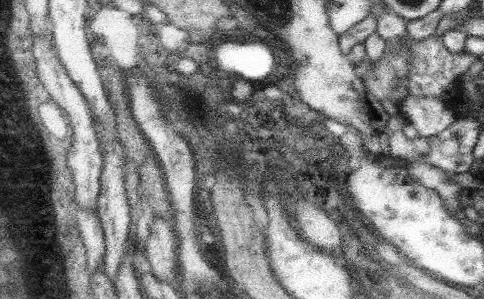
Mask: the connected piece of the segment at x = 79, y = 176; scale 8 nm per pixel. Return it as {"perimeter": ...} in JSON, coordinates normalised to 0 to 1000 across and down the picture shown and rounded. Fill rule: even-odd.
{"perimeter":[[[83,110],[68,124],[68,151],[64,161],[66,191],[72,201],[72,241],[85,284],[95,298],[99,321],[116,355],[136,381],[138,415],[145,421],[149,482],[140,495],[136,515],[136,559],[145,572],[145,602],[151,615],[151,676],[157,696],[165,702],[186,702],[198,709],[198,656],[202,656],[202,622],[207,575],[211,569],[211,512],[207,508],[207,478],[200,441],[186,381],[178,331],[136,251],[132,224],[124,217],[120,191],[107,164],[107,137],[101,110]]]}

